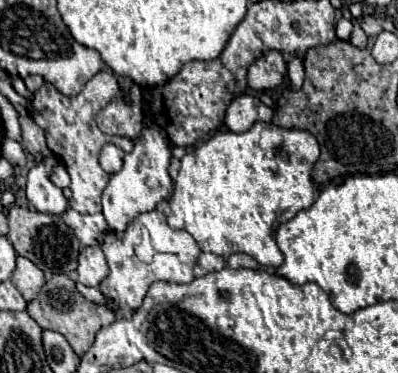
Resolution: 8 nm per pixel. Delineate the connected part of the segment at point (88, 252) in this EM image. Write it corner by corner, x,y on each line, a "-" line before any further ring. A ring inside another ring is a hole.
86,246
78,256
78,280
82,284
100,284
108,276
108,264
98,246

